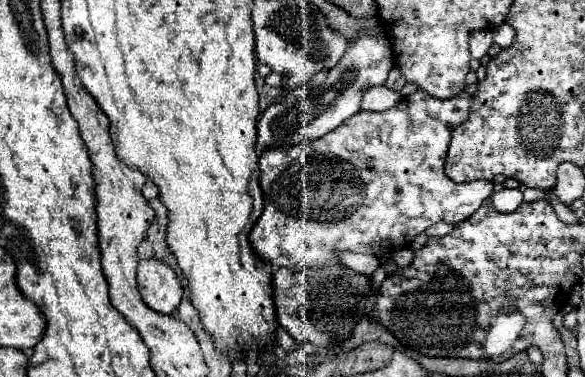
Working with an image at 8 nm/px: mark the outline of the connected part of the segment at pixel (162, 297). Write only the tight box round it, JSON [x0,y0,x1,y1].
[138,259,182,315]

